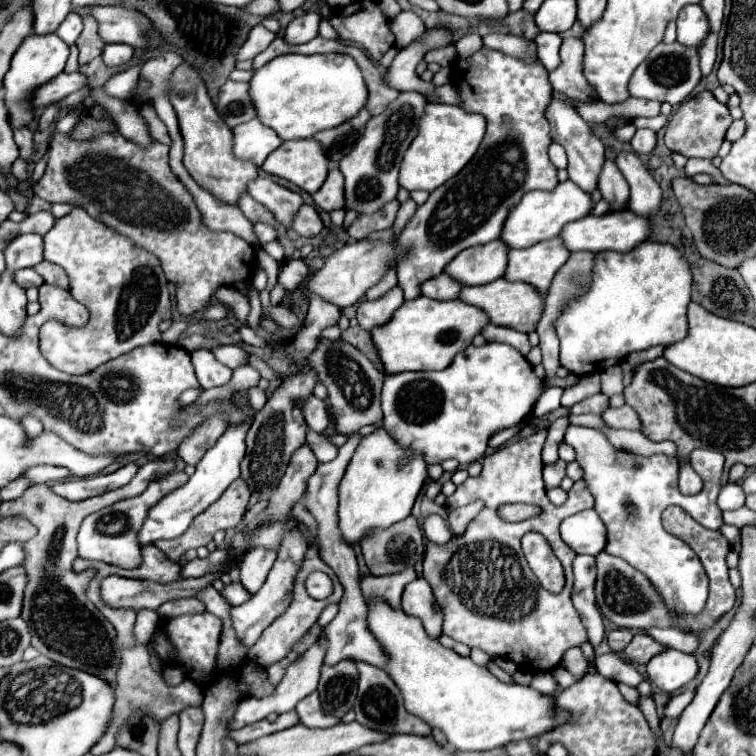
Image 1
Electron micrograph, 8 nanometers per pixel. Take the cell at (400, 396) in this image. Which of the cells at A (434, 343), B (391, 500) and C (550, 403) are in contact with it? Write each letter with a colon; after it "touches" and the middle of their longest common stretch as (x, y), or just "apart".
A: touches (428, 370)
B: touches (401, 446)
C: touches (536, 403)

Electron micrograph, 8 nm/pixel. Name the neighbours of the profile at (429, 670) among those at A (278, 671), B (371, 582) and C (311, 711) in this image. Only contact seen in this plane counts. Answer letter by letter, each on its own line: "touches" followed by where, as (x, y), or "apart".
A: apart
B: touches (384, 602)
C: apart

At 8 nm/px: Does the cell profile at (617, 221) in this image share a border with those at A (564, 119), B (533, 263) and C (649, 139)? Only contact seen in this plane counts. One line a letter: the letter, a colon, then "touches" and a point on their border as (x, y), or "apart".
A: apart
B: touches (565, 244)
C: apart

